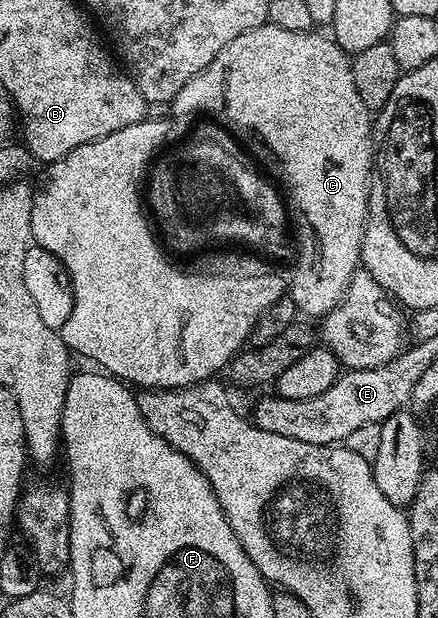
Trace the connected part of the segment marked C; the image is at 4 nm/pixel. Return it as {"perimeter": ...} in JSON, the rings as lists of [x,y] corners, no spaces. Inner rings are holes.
{"perimeter":[[[266,22],[257,29],[249,29],[237,37],[233,37],[233,41],[229,41],[229,45],[225,45],[225,49],[221,49],[221,53],[217,53],[217,57],[213,57],[213,61],[209,61],[209,65],[205,65],[205,69],[201,69],[201,73],[197,73],[197,77],[193,77],[189,81],[185,81],[185,85],[181,85],[181,89],[169,104],[169,110],[171,110],[169,115],[170,118],[177,121],[177,125],[181,129],[190,128],[198,120],[195,119],[198,115],[208,115],[211,118],[208,120],[214,121],[218,126],[230,132],[248,152],[251,150],[253,154],[268,159],[267,167],[275,174],[274,182],[278,184],[285,196],[286,218],[289,220],[290,226],[291,223],[295,226],[295,239],[299,242],[299,260],[296,261],[291,275],[289,274],[289,298],[295,303],[296,312],[303,314],[304,311],[307,315],[322,317],[328,315],[342,301],[343,296],[347,293],[347,288],[351,285],[353,273],[360,270],[361,267],[361,245],[367,224],[367,206],[373,182],[373,144],[371,141],[373,113],[367,108],[365,101],[361,101],[361,97],[357,94],[357,85],[353,85],[351,59],[347,52],[342,51],[335,44],[334,38],[328,37],[326,34],[324,34],[325,36],[315,34],[314,30],[289,33],[289,29],[277,29],[272,23]]]}

